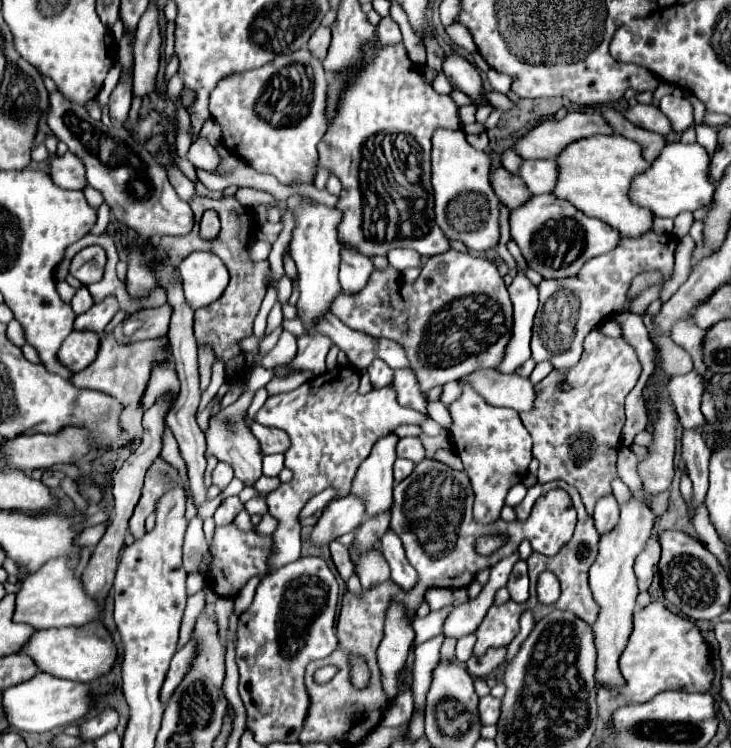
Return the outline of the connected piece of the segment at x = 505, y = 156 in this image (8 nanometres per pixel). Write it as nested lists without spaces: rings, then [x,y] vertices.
[[[506,150],[501,153],[500,160],[506,170],[517,175],[523,159],[514,151]]]

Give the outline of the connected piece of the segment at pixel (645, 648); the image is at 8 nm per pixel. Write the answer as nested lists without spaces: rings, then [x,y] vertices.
[[[650,603],[634,615],[634,631],[620,657],[620,671],[626,679],[620,697],[628,703],[650,701],[654,695],[668,689],[704,693],[714,679],[710,649],[700,629],[692,621],[668,611],[662,603]]]

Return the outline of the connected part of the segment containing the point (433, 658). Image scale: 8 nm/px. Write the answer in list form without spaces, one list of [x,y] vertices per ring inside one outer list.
[[[444,635],[432,637],[424,643],[420,643],[414,649],[414,667],[412,667],[412,695],[414,695],[414,711],[422,711],[426,707],[426,693],[432,679],[432,671],[440,661],[440,647],[442,647]]]

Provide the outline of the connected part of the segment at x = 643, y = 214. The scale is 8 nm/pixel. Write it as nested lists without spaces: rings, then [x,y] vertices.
[[[592,135],[568,145],[558,155],[560,177],[554,189],[556,197],[562,197],[576,205],[590,217],[598,217],[616,229],[622,237],[640,237],[652,231],[654,213],[630,201],[628,189],[632,177],[648,169],[648,161],[642,157],[640,145],[622,135]]]

